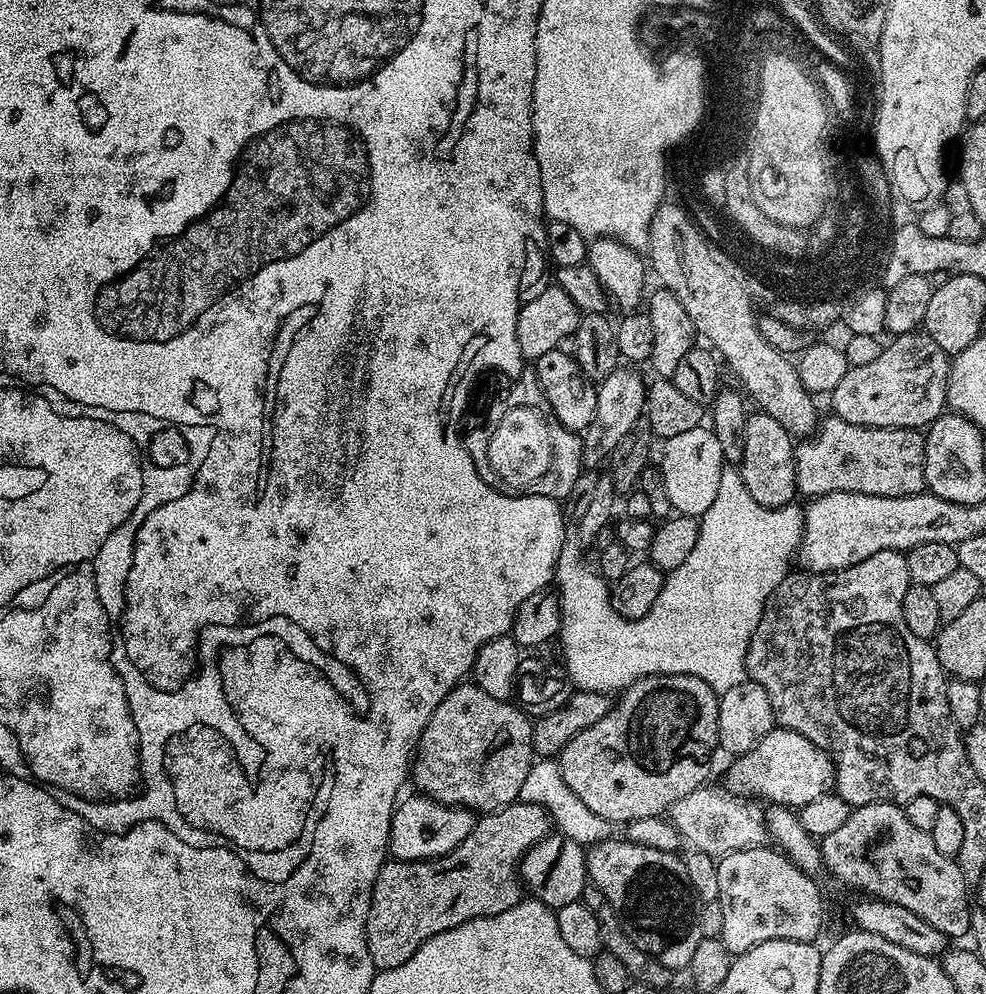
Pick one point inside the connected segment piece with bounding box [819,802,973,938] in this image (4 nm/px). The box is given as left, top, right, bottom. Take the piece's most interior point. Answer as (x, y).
(877, 849)

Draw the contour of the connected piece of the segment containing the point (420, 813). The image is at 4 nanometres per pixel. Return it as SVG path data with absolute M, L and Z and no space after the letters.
M415 794L397 807L392 814L388 851L398 860L432 860L436 856L454 850L470 834L477 817L467 808L456 808L453 804L439 804L423 794Z

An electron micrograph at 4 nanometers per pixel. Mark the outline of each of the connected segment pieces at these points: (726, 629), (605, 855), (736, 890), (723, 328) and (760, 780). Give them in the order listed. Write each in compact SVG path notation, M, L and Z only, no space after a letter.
M726 466L722 470L722 479L718 482L718 494L714 498L710 510L706 510L703 516L699 517L700 533L698 542L694 545L694 550L690 550L686 562L678 566L672 572L667 573L664 578L664 585L656 599L656 605L637 620L627 620L624 616L619 616L612 605L612 593L609 581L600 575L599 571L590 569L584 565L585 541L581 540L579 531L568 530L564 533L562 542L562 554L558 554L556 563L556 575L554 577L555 587L558 589L560 598L560 635L558 645L564 651L564 668L567 679L581 692L603 692L605 694L616 694L633 684L636 680L641 680L647 676L657 676L658 674L690 674L694 678L702 678L706 686L710 686L717 694L738 686L748 675L746 670L746 650L750 646L750 638L758 626L758 622L764 613L764 604L774 594L774 590L789 575L790 567L788 563L800 551L800 539L804 537L804 513L795 503L787 504L785 508L767 508L762 506L752 497L750 490L742 482L739 471L735 467Z
M611 838L598 841L587 849L588 879L598 890L602 890L607 907L615 912L624 925L624 933L638 946L638 950L646 950L662 966L673 970L687 969L690 958L694 958L694 950L698 950L698 942L704 939L702 934L702 902L690 886L690 877L686 874L683 859L676 852L658 850L654 846L635 844L627 838Z
M772 846L743 848L717 859L722 906L719 940L739 954L771 940L815 941L824 924L824 900L813 877Z
M661 203L648 231L646 256L650 261L651 271L653 268L657 278L660 279L659 283L663 287L669 288L678 298L678 302L682 302L686 314L690 314L690 322L694 322L697 333L703 339L705 336L709 340L705 341L715 349L719 359L727 367L728 364L732 367L733 374L740 379L741 386L745 388L743 391L747 393L750 400L750 395L752 395L752 400L756 403L755 407L761 412L770 414L770 418L775 418L794 438L811 436L816 431L822 416L821 413L816 413L816 404L812 401L815 400L813 393L808 392L806 386L802 386L799 367L787 355L766 342L766 339L759 333L759 328L756 325L758 312L752 309L754 300L738 274L735 273L733 261L728 260L727 256L720 251L713 251L708 243L704 243L700 233L700 225L693 217L691 220L678 205L668 203Z
M779 726L773 727L754 748L735 757L731 763L726 784L735 795L745 798L757 796L760 800L769 800L769 805L793 810L833 791L836 782L836 768L825 752L818 750L810 738L802 738L802 734Z

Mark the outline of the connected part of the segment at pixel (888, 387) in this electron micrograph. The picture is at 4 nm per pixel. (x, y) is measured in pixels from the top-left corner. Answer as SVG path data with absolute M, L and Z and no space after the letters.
M923 330L908 332L884 344L882 354L867 366L849 367L846 378L830 393L831 411L846 422L867 428L927 429L945 411L948 402L950 356Z

